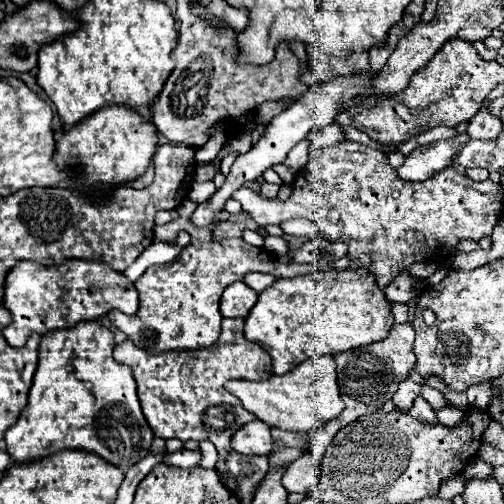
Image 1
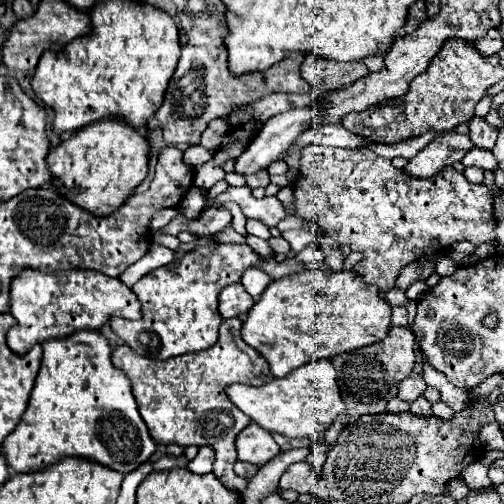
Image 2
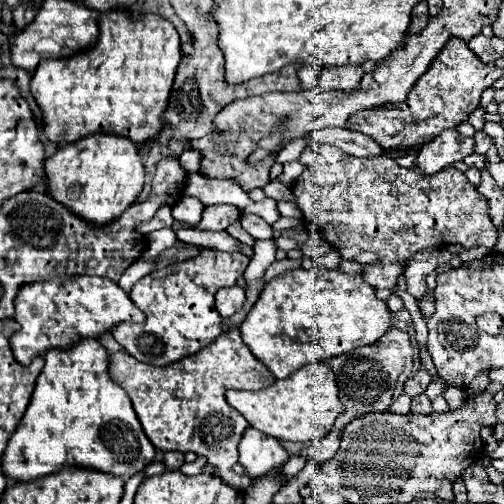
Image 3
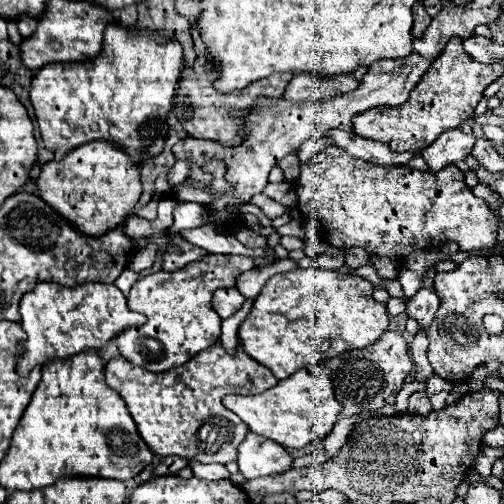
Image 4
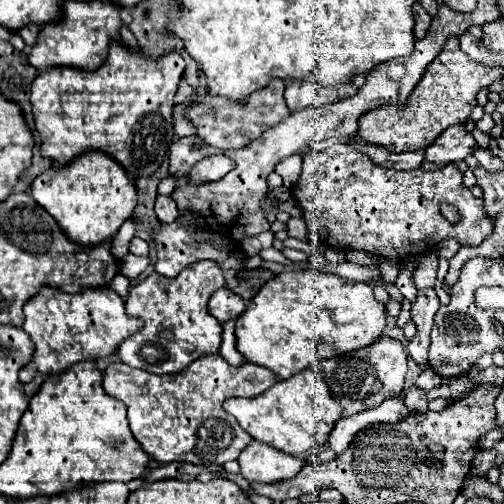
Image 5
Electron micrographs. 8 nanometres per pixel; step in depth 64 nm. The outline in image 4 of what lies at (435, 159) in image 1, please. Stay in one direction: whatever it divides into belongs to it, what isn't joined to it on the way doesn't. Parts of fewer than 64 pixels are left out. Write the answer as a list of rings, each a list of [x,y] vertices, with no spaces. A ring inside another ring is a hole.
[[[452,128],[452,132],[440,134],[436,144],[424,148],[420,156],[426,160],[432,172],[438,172],[448,164],[456,164],[464,160],[472,152],[472,146],[474,146],[474,136],[464,134],[460,128]]]

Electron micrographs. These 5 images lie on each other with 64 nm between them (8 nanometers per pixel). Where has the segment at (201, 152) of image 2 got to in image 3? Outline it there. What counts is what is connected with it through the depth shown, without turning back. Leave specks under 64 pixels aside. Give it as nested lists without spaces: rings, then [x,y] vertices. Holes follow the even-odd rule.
[[[188,148],[188,150],[184,150],[184,152],[182,152],[182,156],[180,156],[180,164],[182,164],[182,166],[184,166],[184,170],[186,170],[186,172],[190,172],[190,174],[192,174],[192,172],[198,172],[200,162],[202,162],[202,160],[200,160],[200,156],[202,156],[202,154],[200,154],[198,150],[194,152],[192,148]]]

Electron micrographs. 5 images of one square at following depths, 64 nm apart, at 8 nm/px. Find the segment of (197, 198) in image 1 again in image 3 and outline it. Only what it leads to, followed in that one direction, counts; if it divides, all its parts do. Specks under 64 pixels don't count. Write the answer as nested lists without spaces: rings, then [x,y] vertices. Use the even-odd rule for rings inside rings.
[[[185,196],[180,198],[174,206],[172,206],[172,215],[180,222],[186,222],[190,226],[196,226],[200,222],[200,214],[204,210],[204,204],[194,198],[194,196]]]

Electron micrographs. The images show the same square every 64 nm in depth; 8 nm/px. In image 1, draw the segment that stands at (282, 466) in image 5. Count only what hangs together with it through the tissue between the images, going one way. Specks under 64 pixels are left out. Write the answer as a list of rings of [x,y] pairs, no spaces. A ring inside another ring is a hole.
[[[254,420],[238,428],[232,436],[232,448],[240,454],[270,454],[272,450],[272,436],[270,426]]]

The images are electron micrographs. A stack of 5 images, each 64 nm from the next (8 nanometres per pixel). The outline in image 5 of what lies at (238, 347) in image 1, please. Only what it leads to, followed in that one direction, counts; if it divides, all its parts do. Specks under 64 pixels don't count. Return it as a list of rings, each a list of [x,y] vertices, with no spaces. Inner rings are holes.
[[[216,352],[200,356],[178,374],[164,376],[130,368],[124,362],[110,362],[104,384],[104,390],[110,396],[126,404],[132,434],[144,452],[158,462],[178,460],[210,466],[236,460],[242,448],[250,442],[248,432],[240,428],[236,418],[222,408],[222,402],[230,396],[260,396],[276,384],[276,376],[268,368],[252,362],[232,366],[222,358],[220,352]]]

